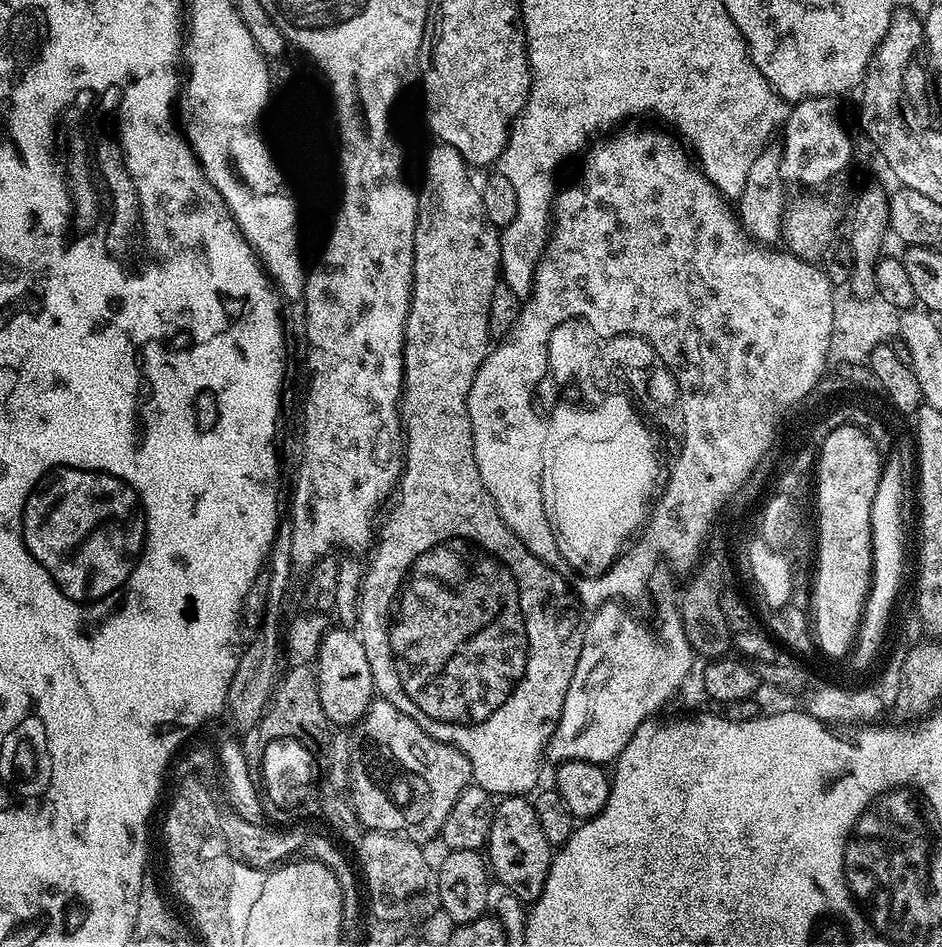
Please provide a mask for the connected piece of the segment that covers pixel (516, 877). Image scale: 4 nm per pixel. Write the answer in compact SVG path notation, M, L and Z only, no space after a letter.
M522 796L503 797L496 805L486 845L491 875L528 906L542 894L553 855L553 845L546 842L546 834L542 834L542 826L538 826L535 803Z

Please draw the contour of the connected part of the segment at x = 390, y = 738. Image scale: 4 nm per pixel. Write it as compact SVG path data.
M383 698L373 699L364 717L354 725L350 733L350 801L360 824L365 829L403 836L419 845L423 845L424 840L435 841L440 835L442 822L446 822L446 814L450 814L458 794L462 794L462 790L473 783L472 767L466 754L426 734L426 730L422 730L422 726L418 726L414 718L402 714L402 710L398 710L389 700Z

